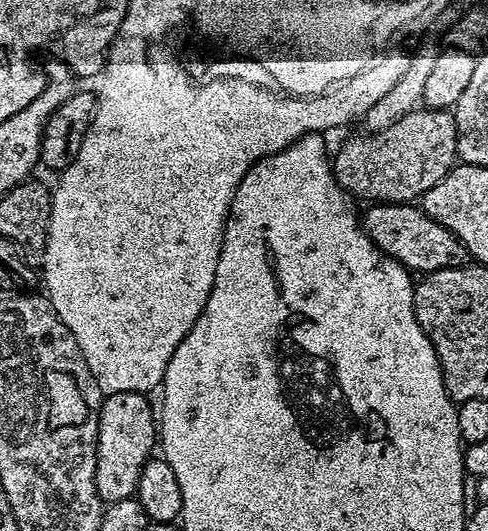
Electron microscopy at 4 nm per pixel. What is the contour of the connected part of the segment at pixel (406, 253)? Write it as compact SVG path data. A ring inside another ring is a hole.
M374 204L370 211L361 215L360 223L367 237L371 238L378 250L385 252L389 258L395 258L411 272L422 270L423 275L433 270L456 268L467 265L466 249L457 236L448 232L434 218L428 217L421 208L414 204Z

